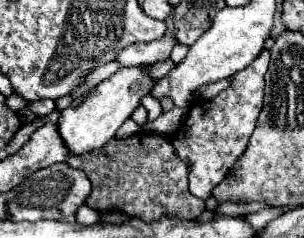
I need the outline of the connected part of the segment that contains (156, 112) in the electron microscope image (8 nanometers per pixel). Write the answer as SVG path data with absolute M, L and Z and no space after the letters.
M146 95L144 96L140 102L146 102L147 103L147 111L148 111L148 121L153 121L154 119L158 118L162 113L162 108L160 105L160 102L152 97L152 95Z

